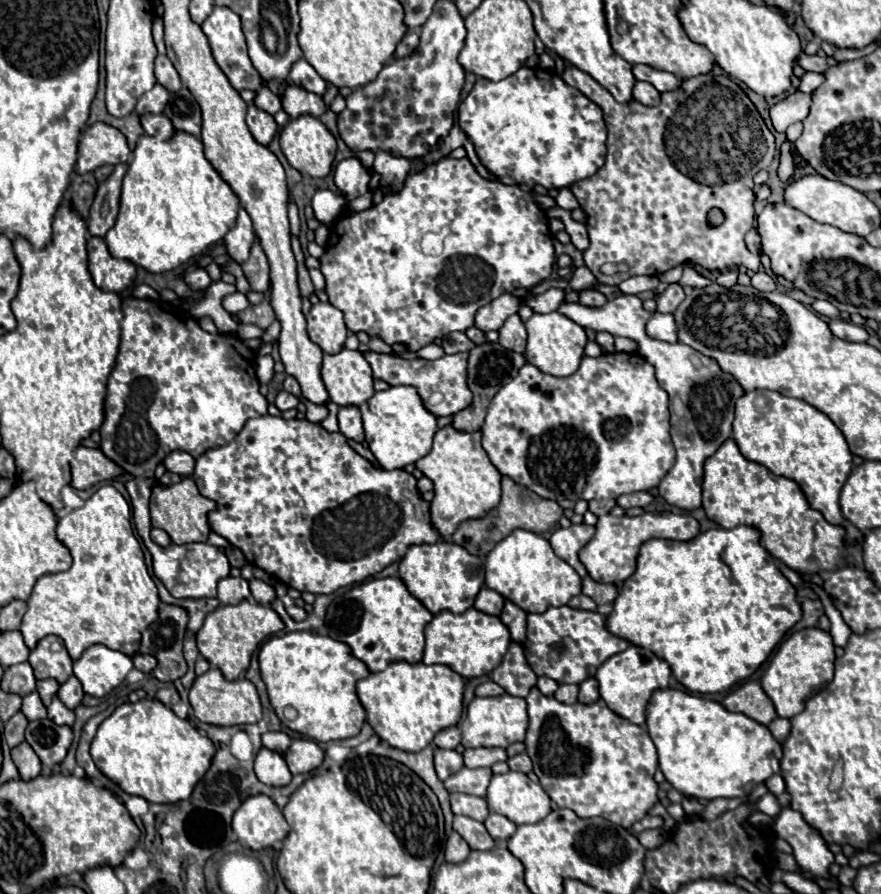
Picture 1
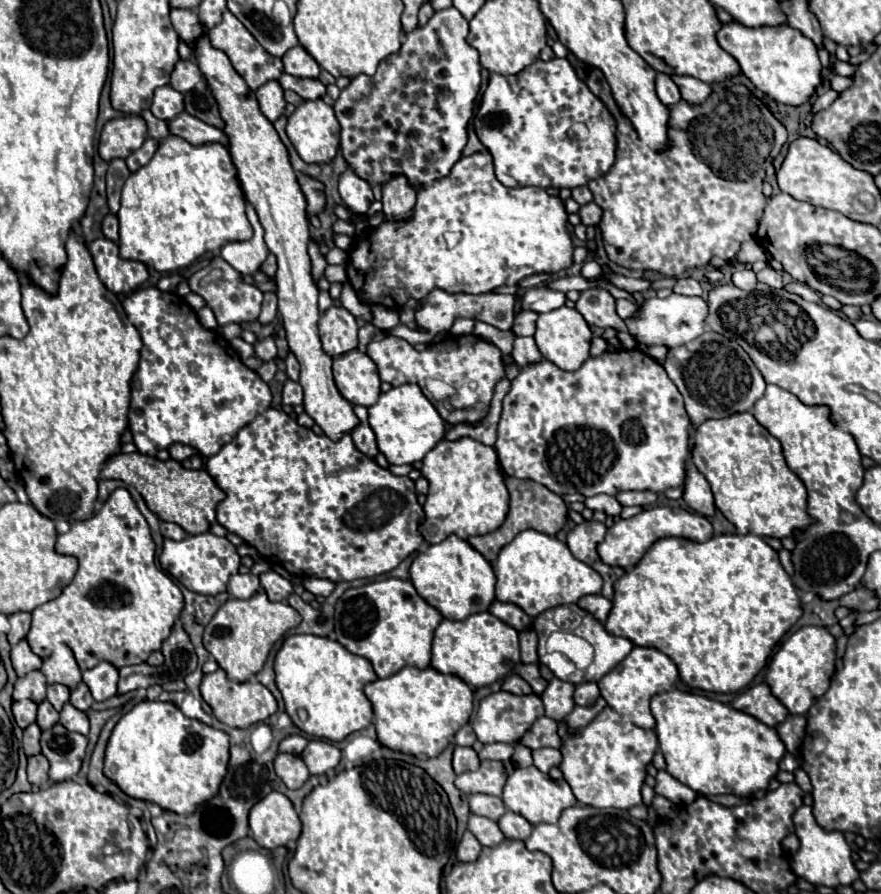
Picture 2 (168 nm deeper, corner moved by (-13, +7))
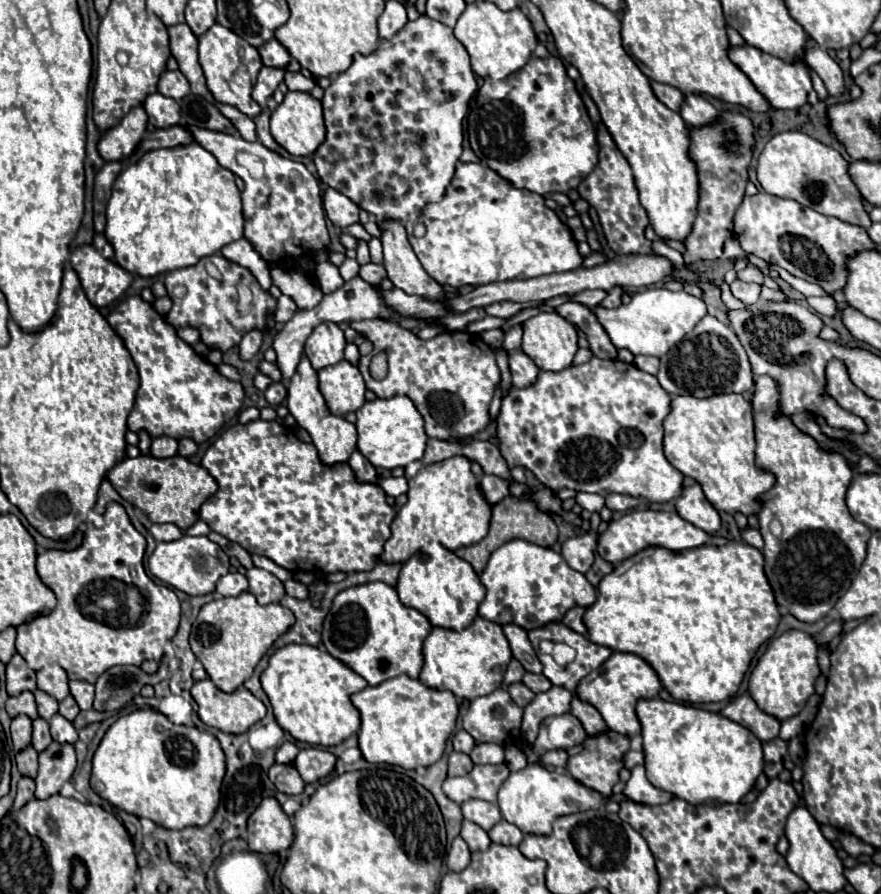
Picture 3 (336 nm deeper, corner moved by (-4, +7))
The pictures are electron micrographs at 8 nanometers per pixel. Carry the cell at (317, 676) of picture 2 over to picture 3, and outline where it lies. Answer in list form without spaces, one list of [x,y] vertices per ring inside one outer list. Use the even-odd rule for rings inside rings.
[[[286,644],[270,656],[260,680],[274,708],[276,722],[292,738],[328,748],[358,732],[360,712],[350,702],[350,694],[364,690],[368,682],[326,650],[310,644]]]

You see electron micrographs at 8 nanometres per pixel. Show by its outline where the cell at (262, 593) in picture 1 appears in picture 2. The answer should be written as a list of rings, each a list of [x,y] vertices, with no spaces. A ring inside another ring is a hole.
[[[263,572],[259,578],[261,578],[261,588],[265,590],[271,602],[285,602],[293,592],[293,584],[287,578],[279,576],[277,572]]]

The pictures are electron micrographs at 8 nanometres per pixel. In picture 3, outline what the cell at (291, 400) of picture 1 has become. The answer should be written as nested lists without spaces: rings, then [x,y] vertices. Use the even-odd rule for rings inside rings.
[[[274,382],[274,384],[270,384],[270,386],[266,388],[264,396],[266,396],[268,404],[270,404],[272,408],[276,408],[276,406],[280,406],[280,404],[286,400],[288,390],[286,390],[286,386],[284,386],[282,382]]]

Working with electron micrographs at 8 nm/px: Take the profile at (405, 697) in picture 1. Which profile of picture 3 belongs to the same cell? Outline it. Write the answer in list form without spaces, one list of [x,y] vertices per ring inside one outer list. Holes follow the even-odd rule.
[[[396,676],[378,686],[366,686],[350,696],[360,712],[362,726],[358,730],[360,750],[368,762],[386,762],[402,768],[430,766],[444,754],[446,740],[458,718],[458,700],[448,690],[428,688],[410,676]]]

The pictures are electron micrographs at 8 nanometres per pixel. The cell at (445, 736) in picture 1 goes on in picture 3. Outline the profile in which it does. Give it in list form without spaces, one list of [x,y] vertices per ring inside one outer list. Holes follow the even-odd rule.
[[[460,730],[460,732],[456,732],[454,738],[452,738],[452,746],[454,746],[454,750],[458,750],[458,752],[470,754],[470,750],[474,748],[474,738],[472,738],[466,730]]]

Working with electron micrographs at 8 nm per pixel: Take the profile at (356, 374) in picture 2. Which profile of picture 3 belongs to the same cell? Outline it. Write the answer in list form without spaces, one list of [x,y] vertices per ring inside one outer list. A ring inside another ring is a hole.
[[[348,360],[326,366],[318,372],[320,392],[332,414],[344,416],[346,412],[356,412],[366,402],[366,384],[360,376],[358,366]]]

